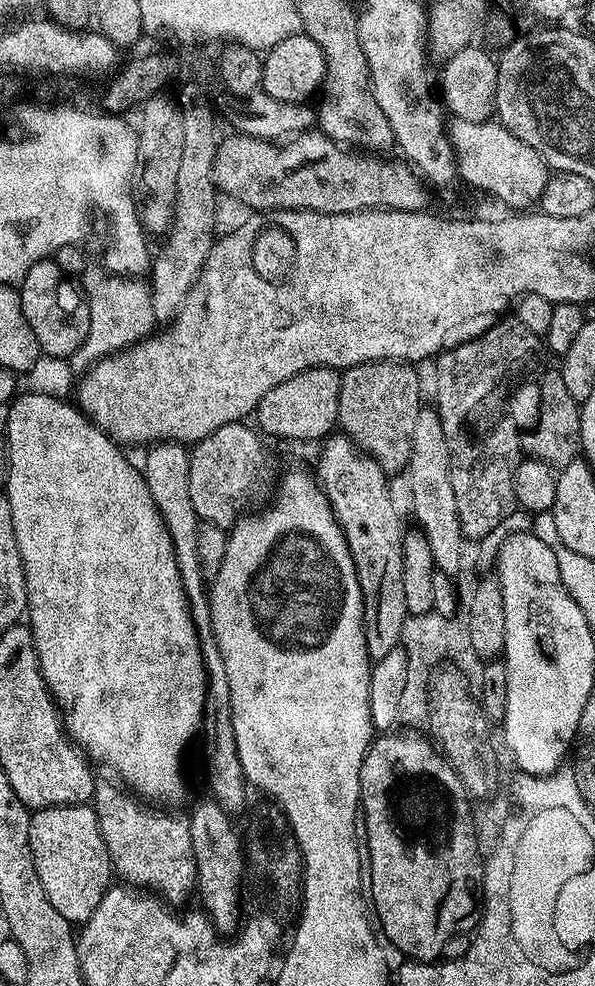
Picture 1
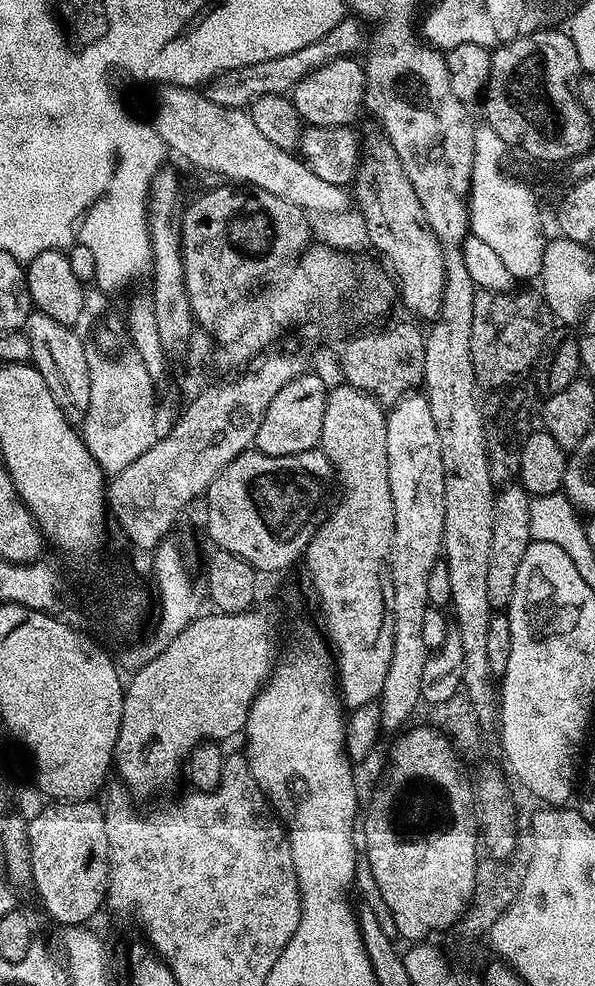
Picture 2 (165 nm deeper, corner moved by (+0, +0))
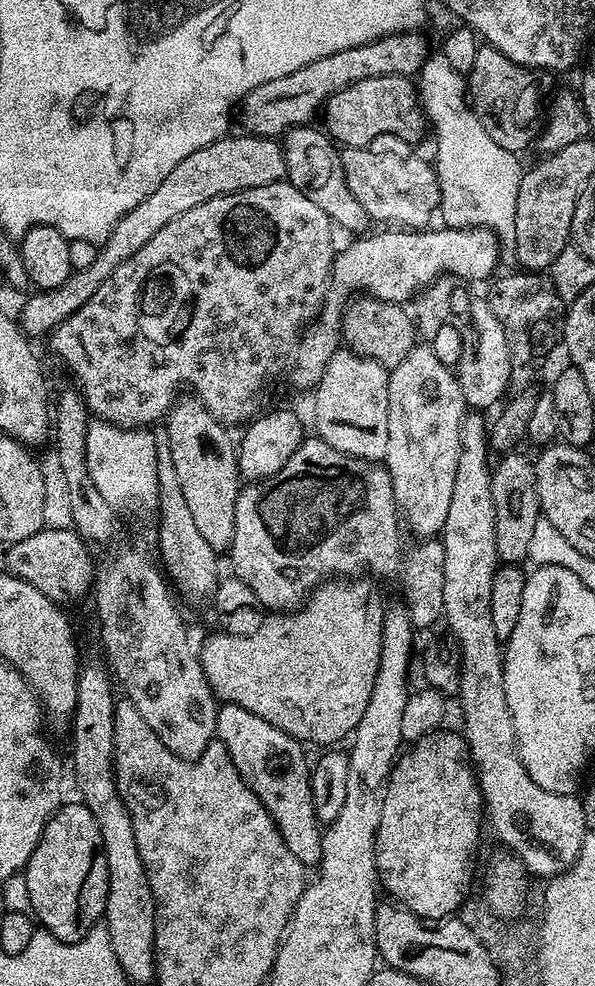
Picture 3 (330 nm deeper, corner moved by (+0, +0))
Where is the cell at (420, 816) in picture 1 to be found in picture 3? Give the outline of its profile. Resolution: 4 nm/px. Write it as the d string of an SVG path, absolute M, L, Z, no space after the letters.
M437 730L426 734L420 740L411 745L412 748L403 753L392 766L392 773L388 775L388 785L384 787L384 801L382 802L382 814L378 822L378 834L376 835L376 874L379 883L389 892L391 899L402 908L407 908L415 916L421 916L423 920L438 921L453 914L459 913L467 899L472 886L472 840L476 840L478 822L482 818L482 797L480 795L480 781L476 779L476 770L472 763L472 755L468 753L468 744L464 741L459 731L444 732Z

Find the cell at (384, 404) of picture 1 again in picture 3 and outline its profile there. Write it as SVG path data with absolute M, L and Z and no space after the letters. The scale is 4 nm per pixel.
M367 294L357 295L344 305L344 316L340 320L343 343L351 351L358 353L359 356L370 358L386 369L396 368L398 362L402 362L402 358L406 358L406 354L410 354L410 350L417 347L418 344L418 329L409 309L408 312L406 309L407 307L404 304L391 304Z

